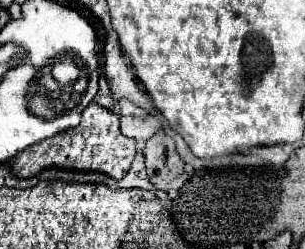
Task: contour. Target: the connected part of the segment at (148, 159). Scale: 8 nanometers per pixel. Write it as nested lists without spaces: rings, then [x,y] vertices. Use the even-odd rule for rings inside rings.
[[[165,131],[155,133],[143,147],[145,167],[151,183],[161,191],[179,191],[187,181],[185,163],[175,151],[175,141]]]

